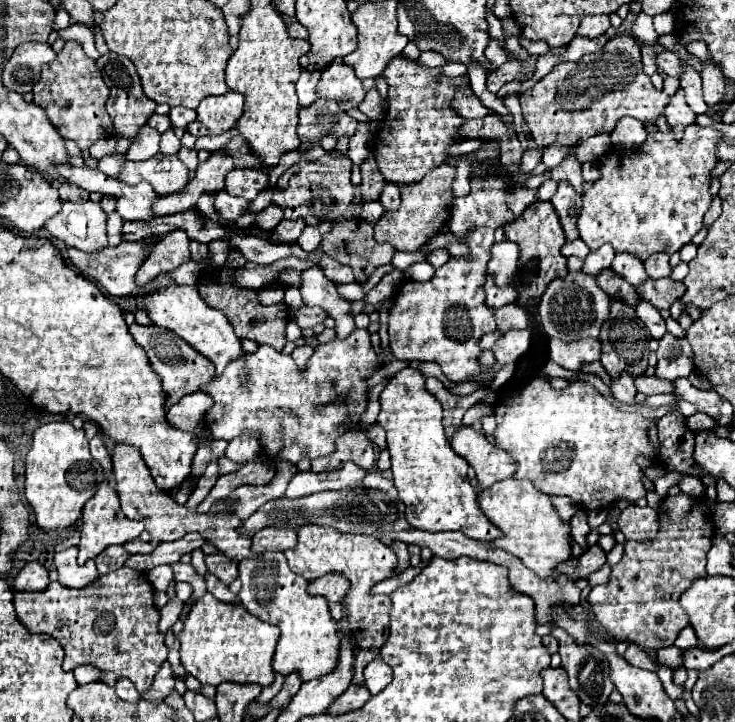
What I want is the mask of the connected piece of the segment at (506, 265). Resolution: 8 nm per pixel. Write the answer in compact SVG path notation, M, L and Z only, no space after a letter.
M509 241L495 243L491 247L491 259L487 263L487 273L499 287L509 287L519 267L519 247Z

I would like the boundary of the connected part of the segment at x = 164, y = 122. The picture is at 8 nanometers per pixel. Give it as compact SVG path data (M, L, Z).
M153 115L153 117L149 119L149 125L151 125L153 129L157 129L159 133L165 133L167 129L171 129L169 115Z

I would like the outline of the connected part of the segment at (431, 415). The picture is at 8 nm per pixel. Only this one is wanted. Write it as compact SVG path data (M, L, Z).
M405 367L381 391L381 413L377 423L387 431L393 481L399 499L405 503L405 517L411 527L421 531L463 531L469 539L487 541L501 537L501 531L485 517L477 503L477 491L467 479L467 461L459 457L445 437L441 403L425 391L425 377Z

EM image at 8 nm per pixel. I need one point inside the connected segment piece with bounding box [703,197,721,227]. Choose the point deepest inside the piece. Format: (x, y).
(714, 211)

